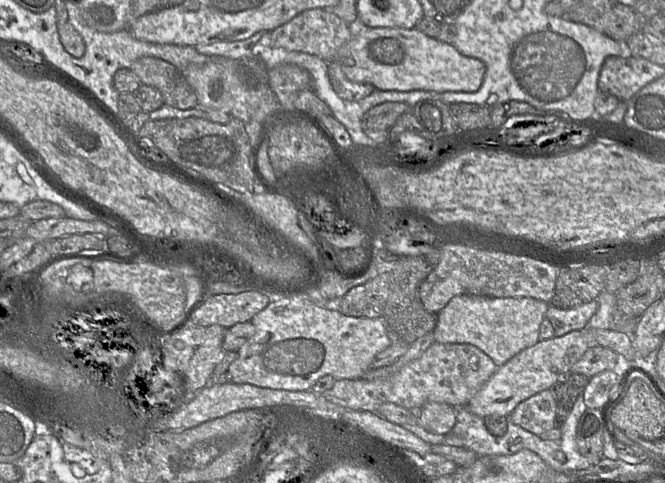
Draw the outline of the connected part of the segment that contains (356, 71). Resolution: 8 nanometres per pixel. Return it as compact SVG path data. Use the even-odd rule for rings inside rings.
M351 26L352 36L337 52L335 59L340 63L345 76L352 82L369 83L375 89L383 91L401 91L407 92L412 90L424 90L428 92L442 94L444 92L476 92L482 85L486 73L485 64L476 58L462 55L453 45L444 43L438 39L432 38L419 31L417 28L403 29L403 28L370 28L367 26Z

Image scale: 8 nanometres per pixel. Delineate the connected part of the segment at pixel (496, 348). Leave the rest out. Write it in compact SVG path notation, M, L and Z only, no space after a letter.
M457 295L437 313L437 323L433 330L434 342L474 345L500 367L520 351L540 341L540 325L549 306L549 302L532 297Z

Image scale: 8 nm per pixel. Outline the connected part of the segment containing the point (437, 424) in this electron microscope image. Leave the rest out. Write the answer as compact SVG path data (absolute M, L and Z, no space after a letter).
M427 401L420 408L419 425L431 433L446 435L455 423L455 408L449 404Z

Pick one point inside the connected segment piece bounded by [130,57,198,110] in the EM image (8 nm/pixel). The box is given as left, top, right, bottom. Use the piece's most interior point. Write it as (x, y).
(155, 72)

